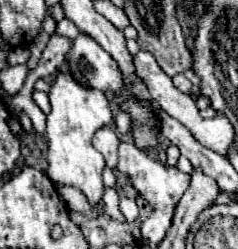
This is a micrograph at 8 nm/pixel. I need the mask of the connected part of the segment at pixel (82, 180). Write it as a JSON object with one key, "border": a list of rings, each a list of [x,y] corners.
{"border":[[[60,70],[50,84],[50,104],[52,110],[46,116],[46,136],[48,136],[48,178],[56,186],[76,186],[80,188],[88,202],[94,206],[102,198],[102,170],[104,156],[92,146],[92,136],[96,130],[114,124],[114,116],[108,98],[102,90],[84,86],[74,80],[70,70]]]}

